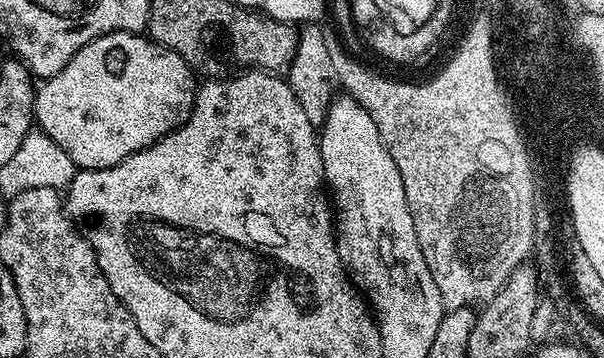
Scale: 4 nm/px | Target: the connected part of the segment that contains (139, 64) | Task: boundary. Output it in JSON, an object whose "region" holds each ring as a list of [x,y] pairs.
{"region":[[[140,33],[108,34],[75,52],[63,72],[44,79],[36,87],[33,117],[39,130],[59,144],[77,168],[102,170],[155,144],[183,125],[193,113],[198,85],[195,71],[178,54],[152,38]]]}

